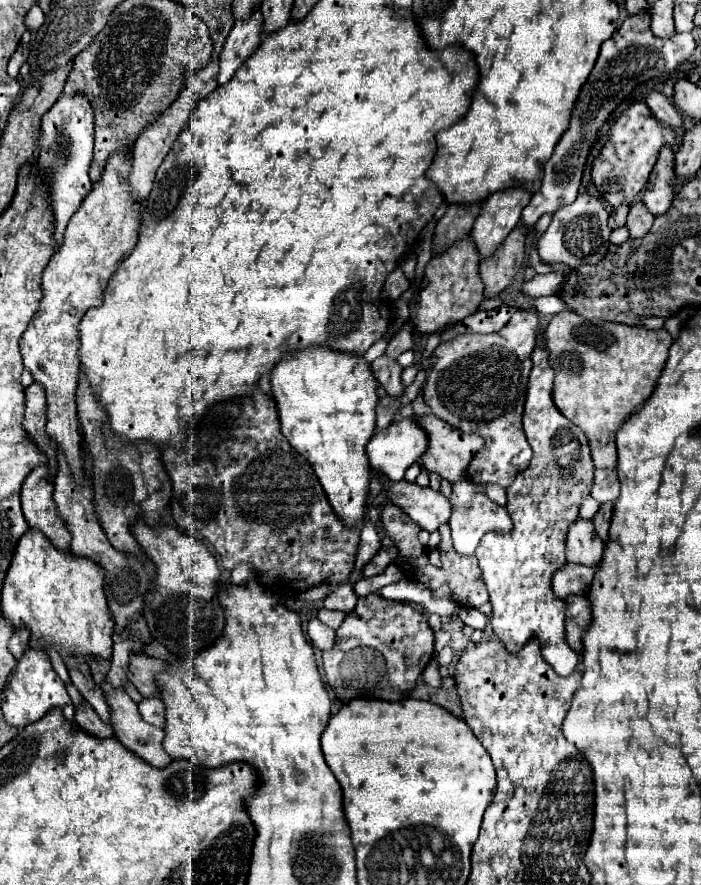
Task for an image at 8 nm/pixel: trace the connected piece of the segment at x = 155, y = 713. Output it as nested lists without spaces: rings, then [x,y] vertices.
[[[154,696],[154,698],[144,698],[144,700],[138,704],[138,708],[140,708],[142,718],[144,718],[148,724],[152,724],[152,726],[164,726],[164,704],[162,704],[162,700],[160,700],[158,696]]]

